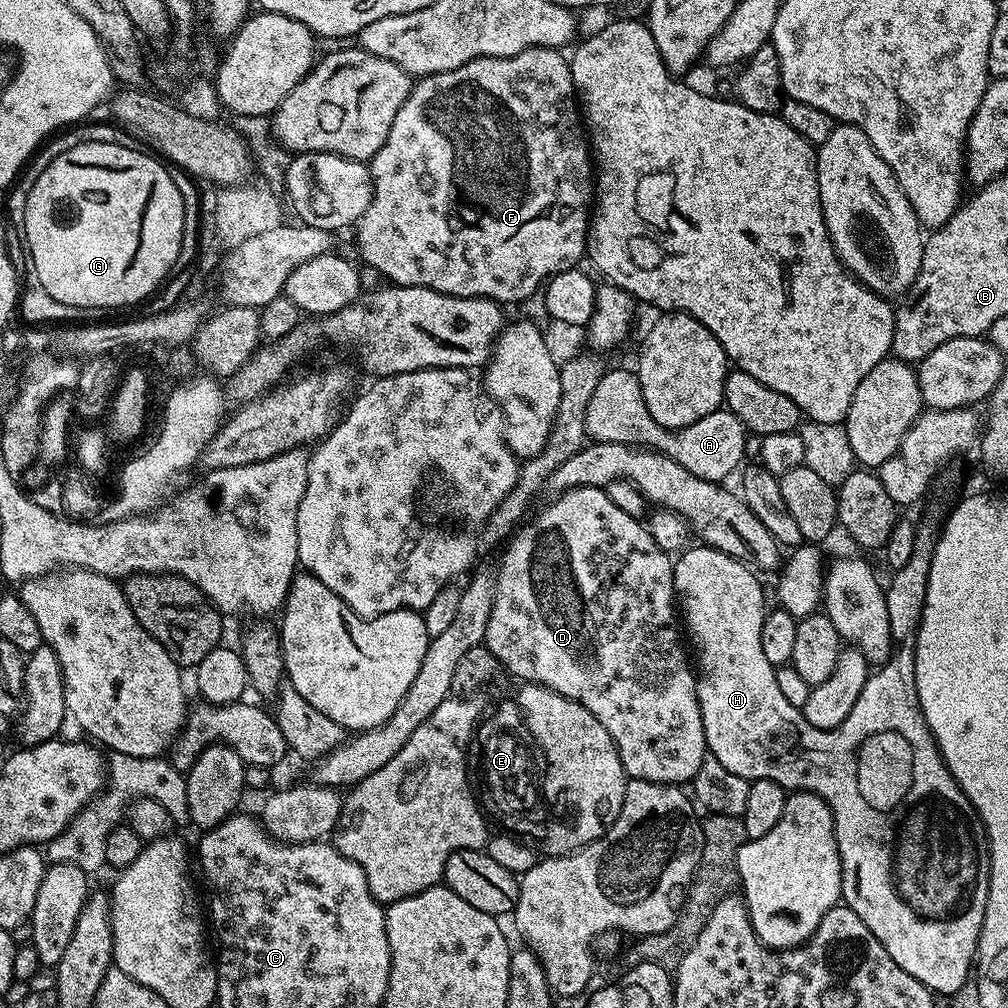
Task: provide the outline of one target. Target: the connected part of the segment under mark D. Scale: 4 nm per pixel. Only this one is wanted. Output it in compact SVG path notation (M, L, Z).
M571 488L568 492L559 493L553 500L556 501L546 505L536 517L533 515L507 541L503 549L505 552L500 560L500 573L497 571L494 576L496 596L492 600L490 622L486 622L483 645L490 650L490 654L494 654L494 658L498 658L505 673L508 671L510 675L517 676L517 681L541 684L586 706L586 710L590 710L590 714L594 714L594 718L598 718L598 722L606 726L606 734L610 734L622 758L624 771L631 779L655 784L687 785L687 780L688 783L695 781L702 762L709 755L709 750L706 725L702 722L704 712L698 706L696 693L698 676L689 653L688 656L684 653L685 641L682 639L682 628L678 623L678 601L672 585L673 557L657 546L647 527L637 517L626 514L626 510L621 510L619 506L614 506L614 502L603 488Z

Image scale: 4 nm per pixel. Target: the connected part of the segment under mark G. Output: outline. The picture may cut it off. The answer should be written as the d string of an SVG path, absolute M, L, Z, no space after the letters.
M95 140L89 144L74 146L70 150L66 150L66 154L58 154L58 158L54 158L54 162L50 162L50 166L46 166L46 170L42 170L42 174L38 174L38 182L34 182L34 186L30 186L30 194L26 198L22 235L24 235L25 242L28 243L28 256L32 259L31 271L38 274L38 282L42 282L42 286L46 286L46 294L50 294L50 298L55 298L57 302L66 302L66 306L75 308L115 310L115 308L124 308L127 304L136 304L139 300L146 299L156 287L159 289L169 279L174 262L178 258L178 250L182 246L182 195L174 186L169 169L155 155L152 157L147 154L152 155L144 150L126 150L126 146Z

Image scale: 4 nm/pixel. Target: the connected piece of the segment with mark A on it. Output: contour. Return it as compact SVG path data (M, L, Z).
M611 367L605 371L590 398L590 406L586 406L584 435L589 441L598 444L631 444L644 450L660 452L663 456L674 458L674 462L690 470L690 474L713 482L727 481L727 476L745 463L744 447L750 439L744 423L727 410L706 414L706 418L698 418L698 422L690 422L690 426L685 428L673 430L658 426L658 422L654 422L654 417L650 415L650 410L646 410L646 398L642 398L640 379L631 367Z

